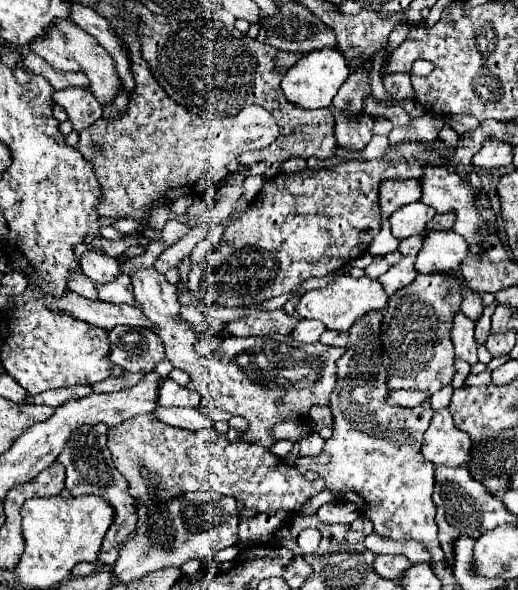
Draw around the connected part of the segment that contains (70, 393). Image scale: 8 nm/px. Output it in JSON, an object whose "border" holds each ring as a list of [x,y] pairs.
{"border":[[[77,385],[77,387],[65,387],[65,389],[55,389],[55,391],[45,391],[39,395],[27,395],[25,403],[27,405],[49,405],[49,407],[61,407],[63,403],[71,399],[81,399],[91,393],[89,385]]]}

